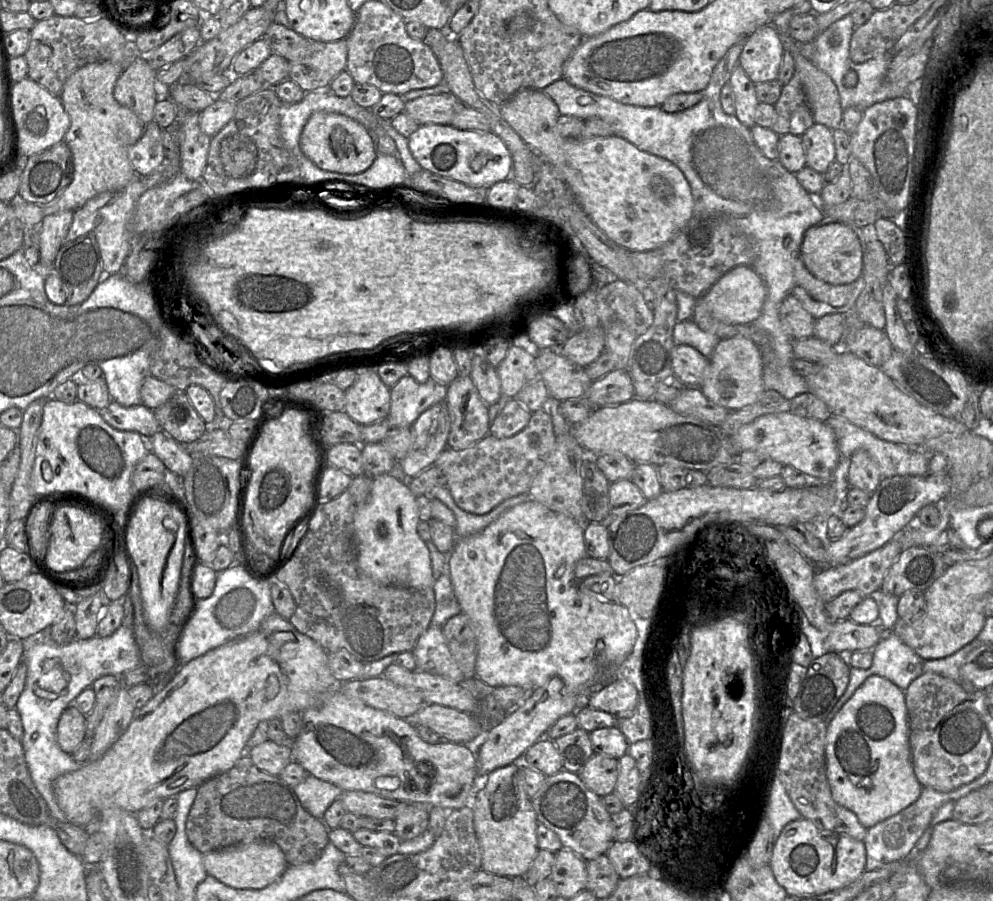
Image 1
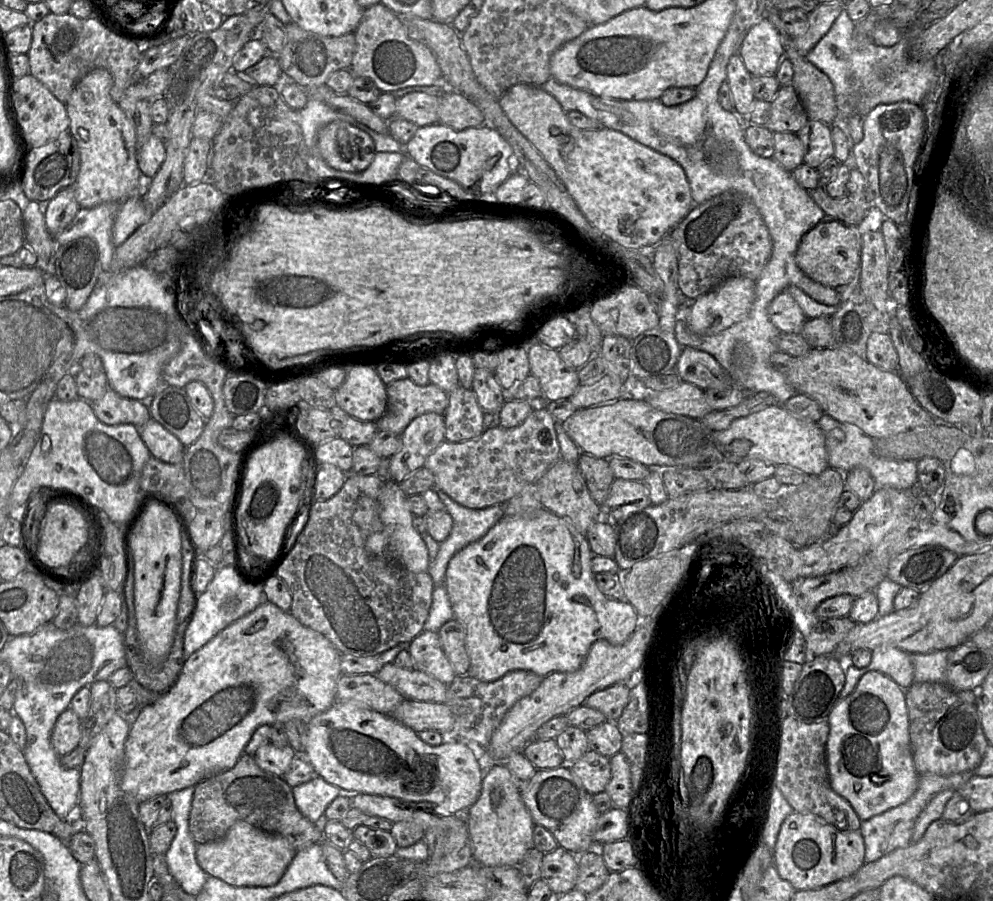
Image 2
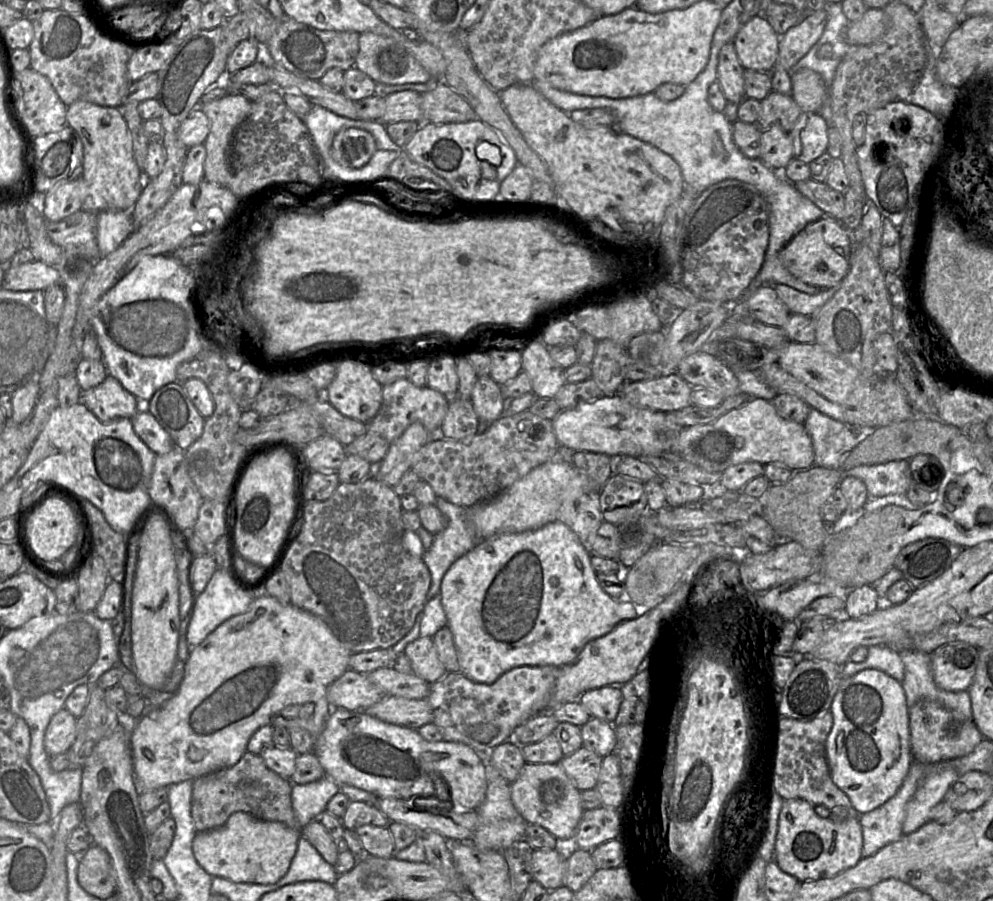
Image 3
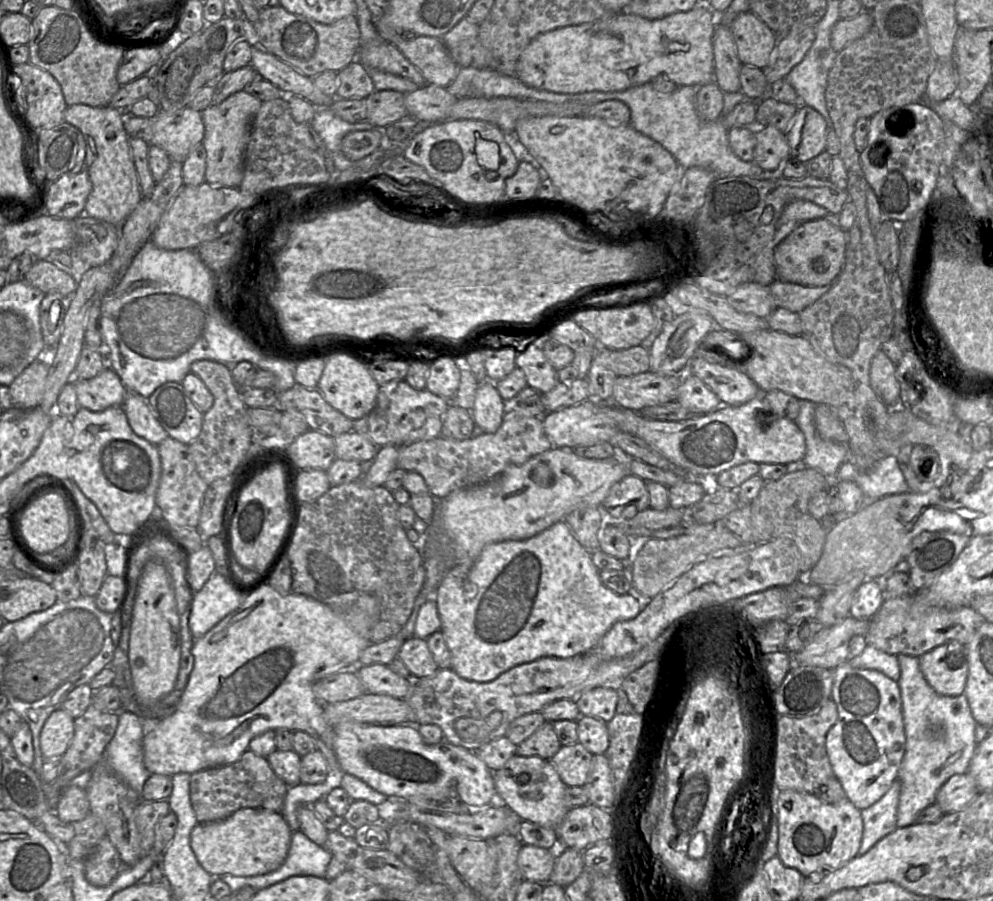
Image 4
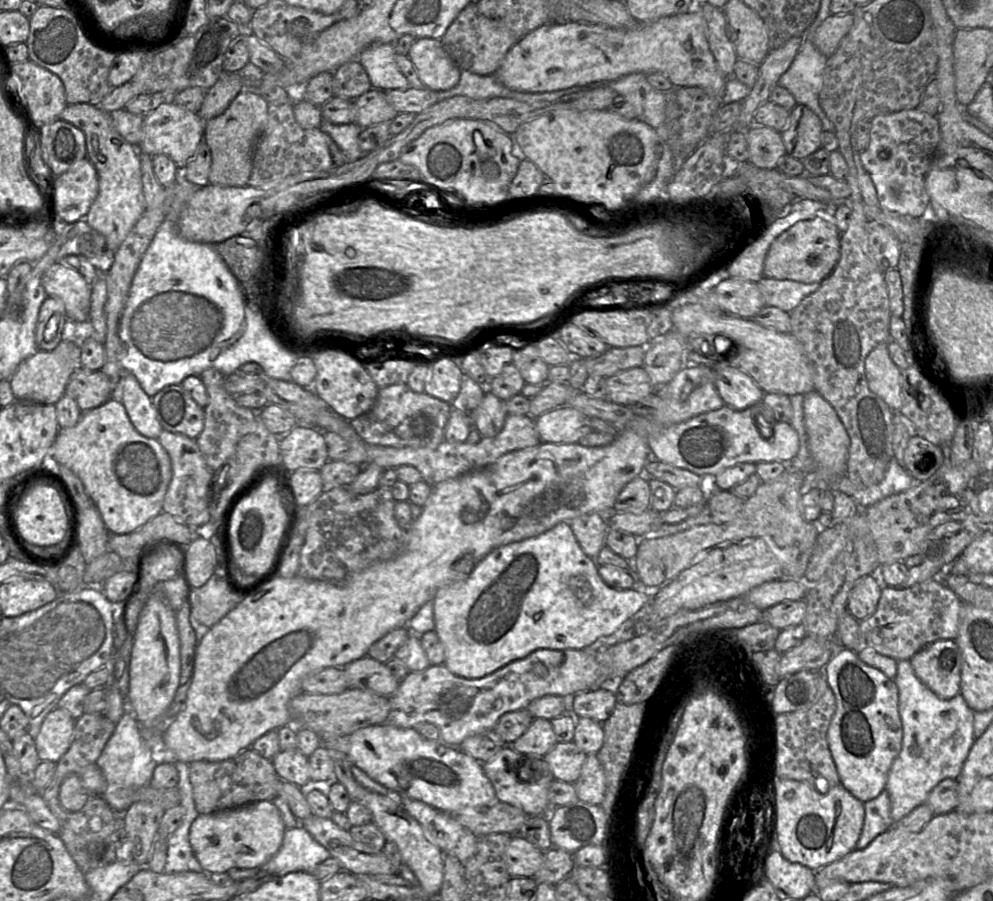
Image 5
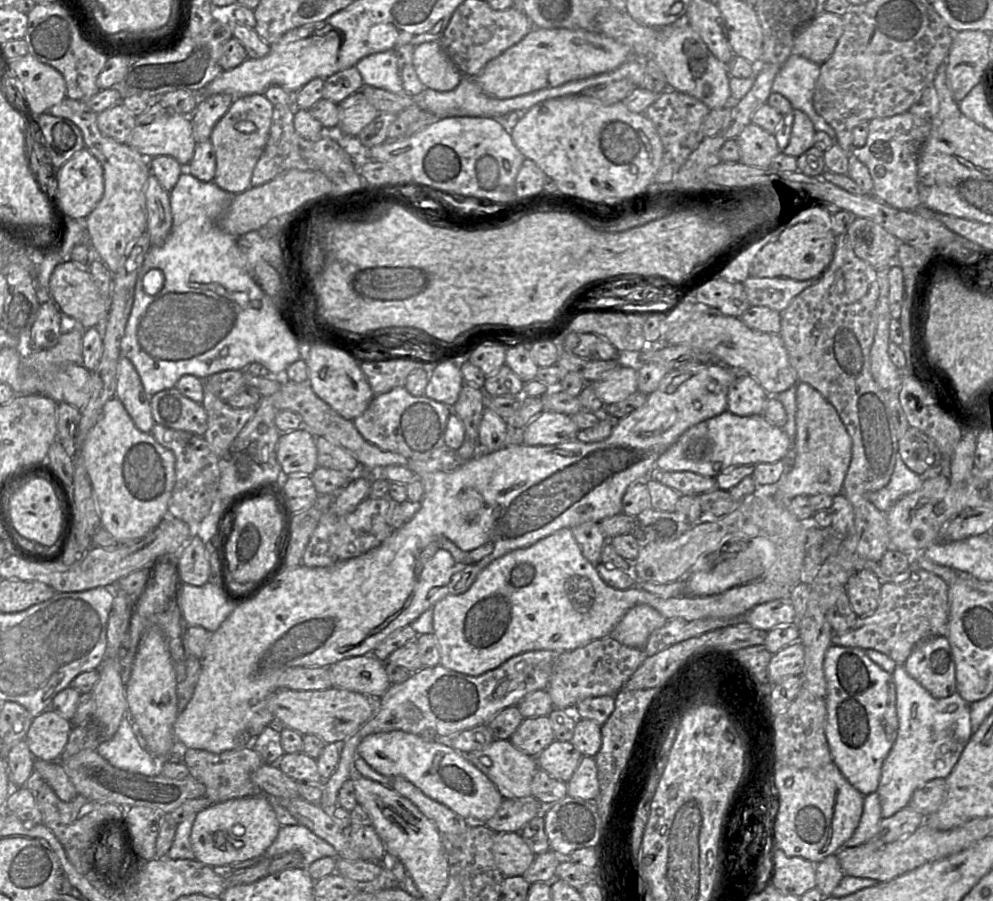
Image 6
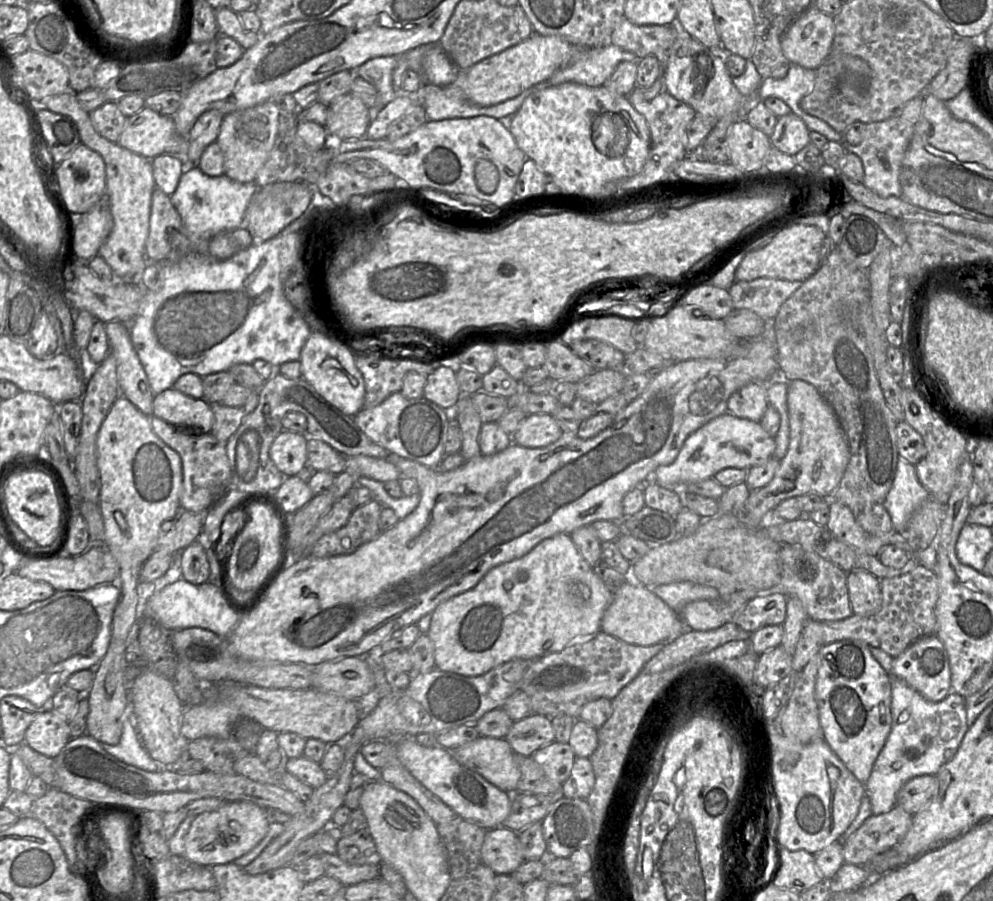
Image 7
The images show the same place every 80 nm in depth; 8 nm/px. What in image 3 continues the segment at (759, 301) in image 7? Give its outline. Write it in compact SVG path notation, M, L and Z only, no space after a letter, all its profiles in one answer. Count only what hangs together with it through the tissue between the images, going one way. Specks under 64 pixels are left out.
M777 284L774 286L779 298L786 304L791 313L797 313L804 316L811 316L820 307L822 307L829 299L836 293L836 287L831 287L828 289L820 289L816 294L810 295L801 292L793 287L785 284Z

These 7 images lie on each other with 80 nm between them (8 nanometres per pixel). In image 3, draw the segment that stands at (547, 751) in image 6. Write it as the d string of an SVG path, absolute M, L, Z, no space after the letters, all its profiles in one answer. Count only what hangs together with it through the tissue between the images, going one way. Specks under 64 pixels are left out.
M582 746L573 754L564 756L559 764L578 790L590 790L596 787L602 758Z

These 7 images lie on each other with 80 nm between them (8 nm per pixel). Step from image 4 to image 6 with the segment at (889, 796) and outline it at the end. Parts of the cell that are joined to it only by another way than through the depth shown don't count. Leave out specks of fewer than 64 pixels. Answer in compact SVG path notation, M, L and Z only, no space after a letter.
M877 792L864 796L863 813L859 824L843 847L855 847L869 841L877 833L881 819L881 806Z

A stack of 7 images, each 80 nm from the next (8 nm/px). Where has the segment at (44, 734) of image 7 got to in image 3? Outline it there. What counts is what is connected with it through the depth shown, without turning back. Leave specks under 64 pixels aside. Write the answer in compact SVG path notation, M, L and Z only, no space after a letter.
M65 708L50 720L44 735L44 747L50 757L67 753L77 736L77 719Z

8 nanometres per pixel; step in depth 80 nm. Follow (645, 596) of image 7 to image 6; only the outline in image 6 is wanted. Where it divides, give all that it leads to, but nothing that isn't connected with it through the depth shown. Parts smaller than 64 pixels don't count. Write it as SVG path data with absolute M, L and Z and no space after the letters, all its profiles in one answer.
M636 605L627 611L609 636L628 647L643 649L653 631L664 626L667 621L653 607Z

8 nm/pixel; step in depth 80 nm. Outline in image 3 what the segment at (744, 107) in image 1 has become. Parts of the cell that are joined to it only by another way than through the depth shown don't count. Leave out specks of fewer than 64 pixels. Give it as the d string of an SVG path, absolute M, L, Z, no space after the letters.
M734 43L723 45L718 56L717 82L727 101L740 104L746 98L743 73Z

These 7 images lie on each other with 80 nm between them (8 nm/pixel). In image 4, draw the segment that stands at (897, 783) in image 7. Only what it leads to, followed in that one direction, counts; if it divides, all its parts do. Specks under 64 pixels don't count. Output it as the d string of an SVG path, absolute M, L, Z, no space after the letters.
M900 654L897 658L900 666L897 683L906 736L905 753L898 773L901 788L897 827L901 828L916 823L919 813L935 803L938 790L949 778L968 771L977 746L977 723L965 694L954 697L939 695L925 680L918 657Z

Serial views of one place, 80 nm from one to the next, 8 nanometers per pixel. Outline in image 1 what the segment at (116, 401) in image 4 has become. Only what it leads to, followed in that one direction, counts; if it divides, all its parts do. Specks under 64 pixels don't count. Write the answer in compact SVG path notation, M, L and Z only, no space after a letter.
M111 401L106 408L99 410L99 413L105 422L113 428L137 432L145 439L149 439L161 429L153 410L142 403L124 407Z

